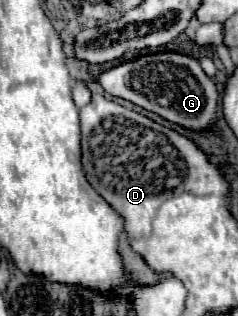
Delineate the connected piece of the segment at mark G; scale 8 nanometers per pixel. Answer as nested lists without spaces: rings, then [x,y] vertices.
[[[156,53],[120,63],[98,77],[106,93],[132,101],[164,119],[190,129],[204,129],[216,121],[218,91],[200,63],[180,53]]]

